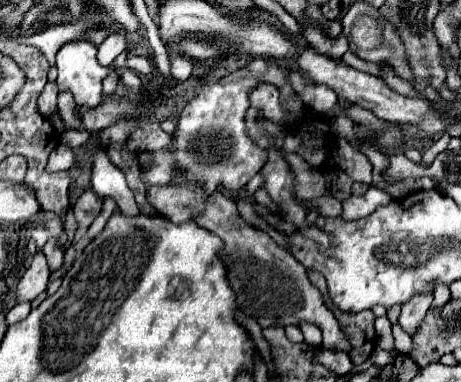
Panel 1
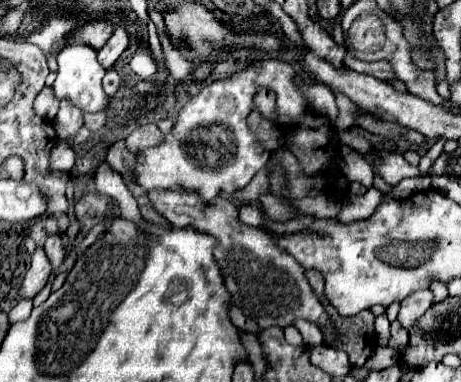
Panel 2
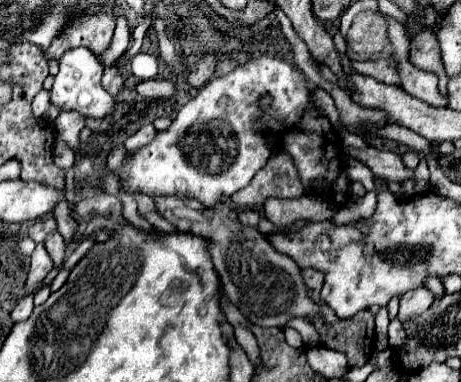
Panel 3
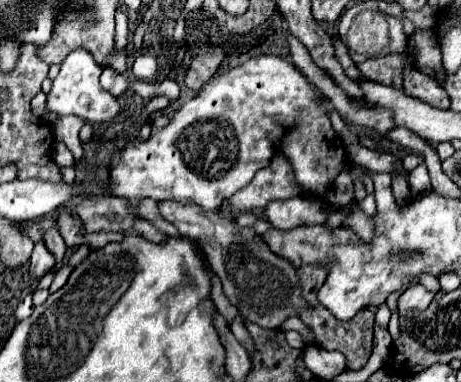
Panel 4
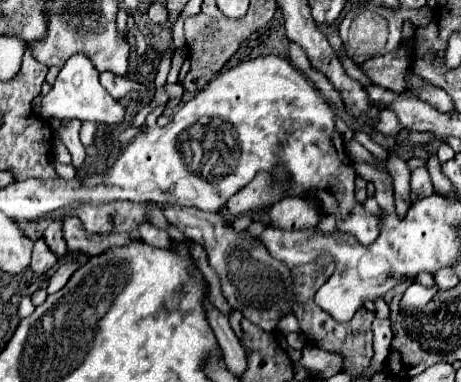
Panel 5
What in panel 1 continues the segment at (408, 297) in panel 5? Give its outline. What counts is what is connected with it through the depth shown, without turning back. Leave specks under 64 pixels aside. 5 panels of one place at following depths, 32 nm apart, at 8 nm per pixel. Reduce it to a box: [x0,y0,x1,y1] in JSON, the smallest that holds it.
[400,294,432,336]

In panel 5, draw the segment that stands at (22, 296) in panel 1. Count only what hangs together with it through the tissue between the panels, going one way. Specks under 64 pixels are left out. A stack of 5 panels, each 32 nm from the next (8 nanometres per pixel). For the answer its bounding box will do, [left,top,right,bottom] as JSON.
[30,240,58,274]

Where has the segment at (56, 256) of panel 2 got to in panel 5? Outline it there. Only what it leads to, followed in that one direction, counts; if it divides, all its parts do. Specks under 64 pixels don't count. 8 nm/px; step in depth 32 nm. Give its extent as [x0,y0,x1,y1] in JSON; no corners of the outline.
[44,216,66,258]

